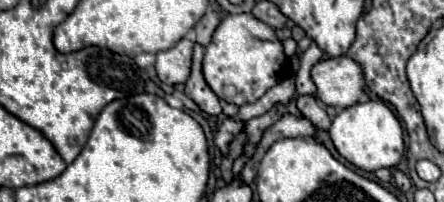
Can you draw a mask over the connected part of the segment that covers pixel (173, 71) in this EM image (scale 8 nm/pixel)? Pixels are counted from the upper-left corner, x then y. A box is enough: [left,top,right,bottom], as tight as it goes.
[156,39,194,85]

